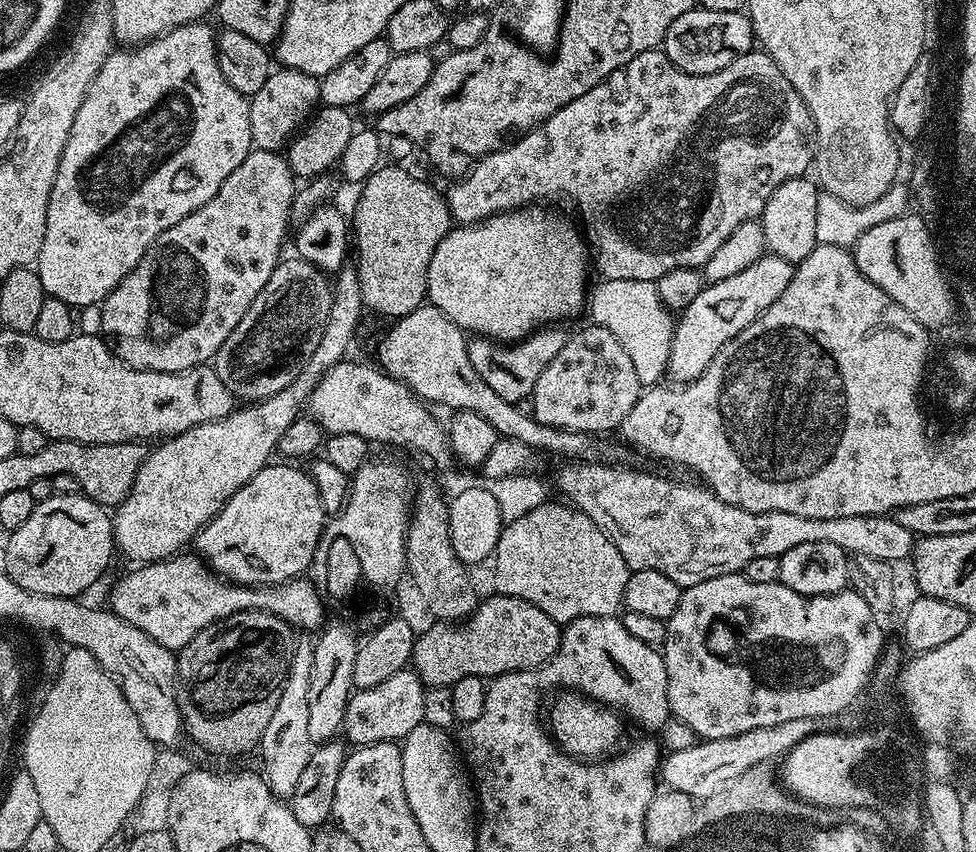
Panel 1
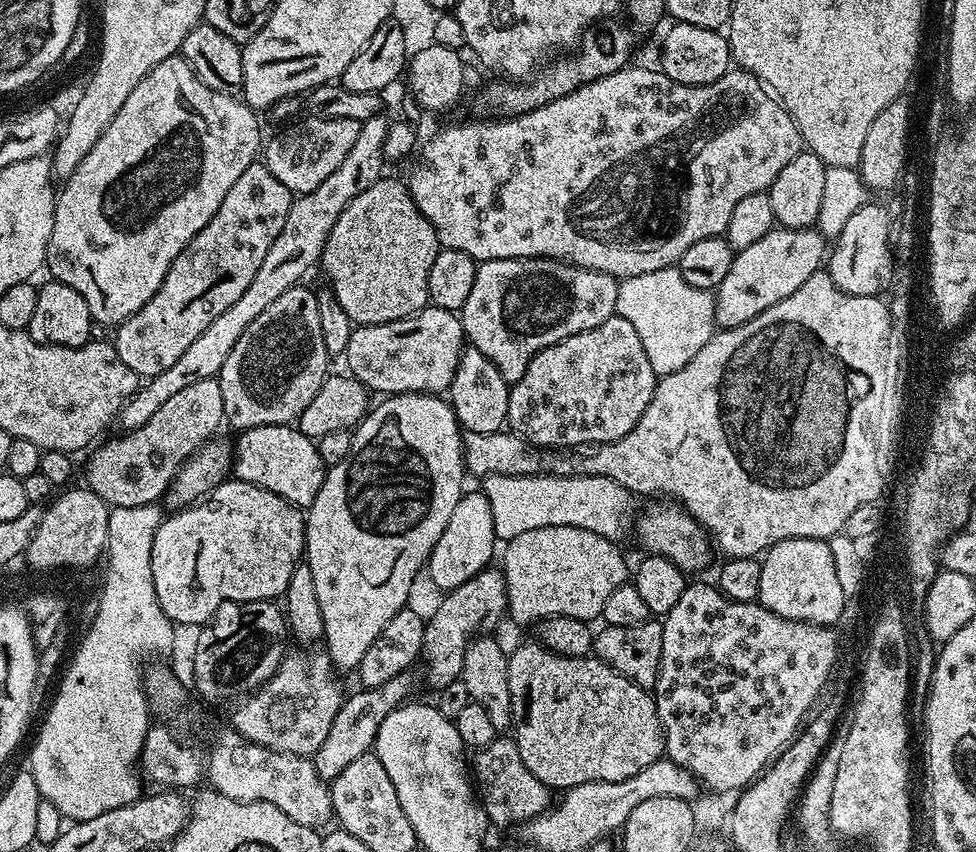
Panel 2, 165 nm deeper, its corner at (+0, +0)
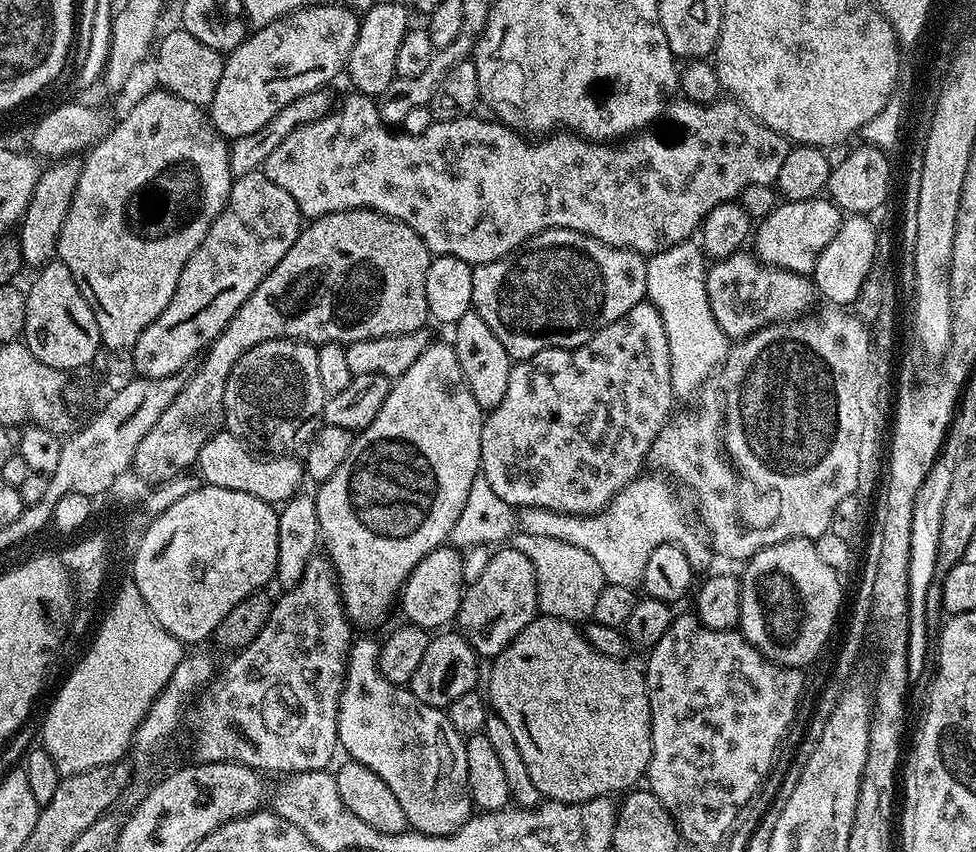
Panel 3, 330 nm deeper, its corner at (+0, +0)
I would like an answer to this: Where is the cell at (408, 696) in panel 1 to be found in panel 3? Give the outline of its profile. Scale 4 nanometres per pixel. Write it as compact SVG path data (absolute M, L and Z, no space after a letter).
M511 546L495 549L486 562L486 570L478 582L467 585L464 595L460 597L460 608L456 611L455 623L461 636L465 636L477 657L494 658L528 623L536 619L540 603L534 566L522 550Z

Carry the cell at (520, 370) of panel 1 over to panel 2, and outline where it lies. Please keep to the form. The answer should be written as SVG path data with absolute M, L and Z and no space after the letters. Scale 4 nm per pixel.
M547 256L482 260L476 265L474 286L470 286L470 294L466 294L466 302L458 309L458 315L464 327L465 341L482 350L482 354L498 366L498 374L502 374L504 381L511 386L526 374L526 368L542 350L570 338L570 334L594 330L594 326L602 326L606 318L616 315L617 300L617 277L598 270L586 270L566 260L550 260Z

